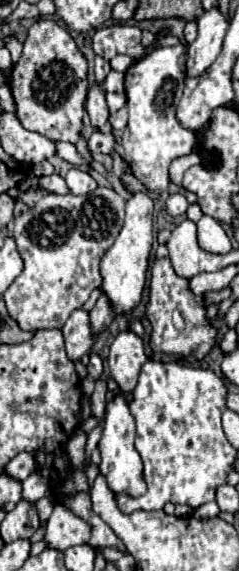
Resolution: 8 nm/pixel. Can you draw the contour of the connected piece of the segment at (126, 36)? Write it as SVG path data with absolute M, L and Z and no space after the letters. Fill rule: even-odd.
M127 24L99 28L93 36L93 50L107 62L117 54L129 54L135 60L145 54L145 46L141 44L141 30Z

